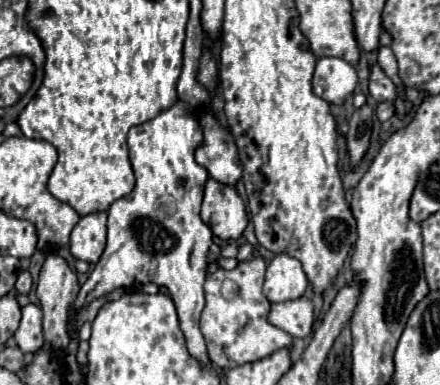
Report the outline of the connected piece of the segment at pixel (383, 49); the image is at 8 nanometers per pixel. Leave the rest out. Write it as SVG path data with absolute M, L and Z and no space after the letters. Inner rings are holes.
M381 46L378 50L377 63L384 70L386 75L394 81L397 87L405 88L402 80L399 78L398 65L396 58L389 46Z

